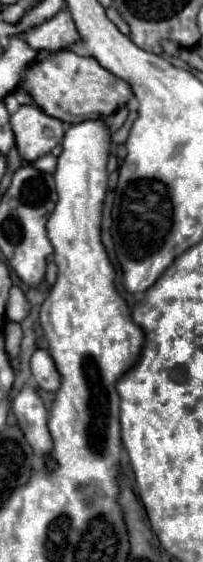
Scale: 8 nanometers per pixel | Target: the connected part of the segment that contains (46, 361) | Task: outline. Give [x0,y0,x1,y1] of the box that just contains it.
[30,349,60,393]

